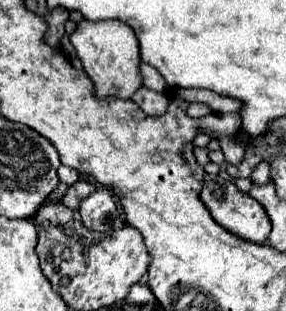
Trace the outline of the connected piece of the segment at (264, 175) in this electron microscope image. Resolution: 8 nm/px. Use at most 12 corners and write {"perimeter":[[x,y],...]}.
{"perimeter":[[270,161],[258,163],[250,179],[270,181]]}

